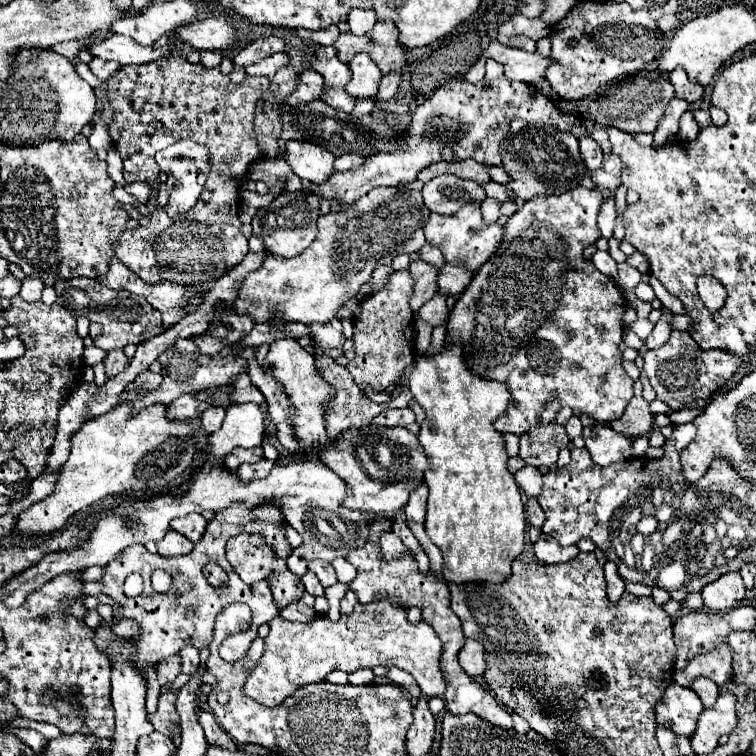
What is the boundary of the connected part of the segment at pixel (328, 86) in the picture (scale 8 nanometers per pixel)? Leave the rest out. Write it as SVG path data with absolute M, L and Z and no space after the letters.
M320 46L316 48L312 66L316 72L324 76L324 90L322 90L322 100L330 104L336 110L342 110L346 114L352 112L356 98L346 94L344 86L348 84L352 72L350 68L338 60L336 48L334 46Z

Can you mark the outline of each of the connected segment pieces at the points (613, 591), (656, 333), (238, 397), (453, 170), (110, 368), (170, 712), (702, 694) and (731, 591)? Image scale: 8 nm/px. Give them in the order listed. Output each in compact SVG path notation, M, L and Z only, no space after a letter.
M614 562L604 564L604 576L606 576L606 582L608 582L608 600L618 602L618 598L624 594L624 580L618 574L618 568L616 568Z
M662 306L660 310L662 310L662 316L660 316L660 320L656 322L652 334L646 338L646 346L648 346L648 348L658 348L658 346L662 346L662 344L668 340L670 332L672 332L670 322L672 322L674 312L672 312L670 308L664 308L664 306Z
M240 374L234 380L232 388L234 388L234 392L232 392L232 400L234 402L254 402L258 406L264 406L266 404L262 392L252 384L252 380L250 380L248 374Z
M462 160L462 162L436 162L432 166L428 166L424 172L418 174L418 180L428 182L434 176L440 174L454 174L458 178L468 178L474 180L478 184L488 184L490 182L490 174L488 168L484 164L478 164L474 160Z
M112 350L106 354L104 358L104 366L106 366L106 376L108 378L114 378L116 374L124 372L126 366L128 366L128 358L124 356L122 350Z
M162 692L160 700L158 700L158 712L148 716L154 730L162 732L170 738L176 734L176 722L178 722L178 714L176 714L174 704L176 704L176 694L174 692Z
M698 678L692 684L692 690L698 694L698 698L702 700L702 704L706 708L712 708L712 704L716 704L718 694L720 694L720 688L716 684L712 684L712 680L708 680L708 678Z
M726 572L718 580L702 588L704 606L716 612L726 612L730 608L736 608L744 600L744 596L746 596L746 588L740 572Z

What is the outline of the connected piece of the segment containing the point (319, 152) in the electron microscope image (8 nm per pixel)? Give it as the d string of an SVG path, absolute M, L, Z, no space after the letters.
M302 140L286 142L286 156L294 174L312 184L324 184L334 172L334 154L318 144Z

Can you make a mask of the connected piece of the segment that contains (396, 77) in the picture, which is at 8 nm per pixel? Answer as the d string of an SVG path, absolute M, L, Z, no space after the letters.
M390 72L390 74L386 74L384 78L382 78L382 82L380 82L380 90L378 90L378 100L390 100L394 94L396 94L396 90L398 90L398 86L400 86L400 78L402 78L402 74L400 72Z

